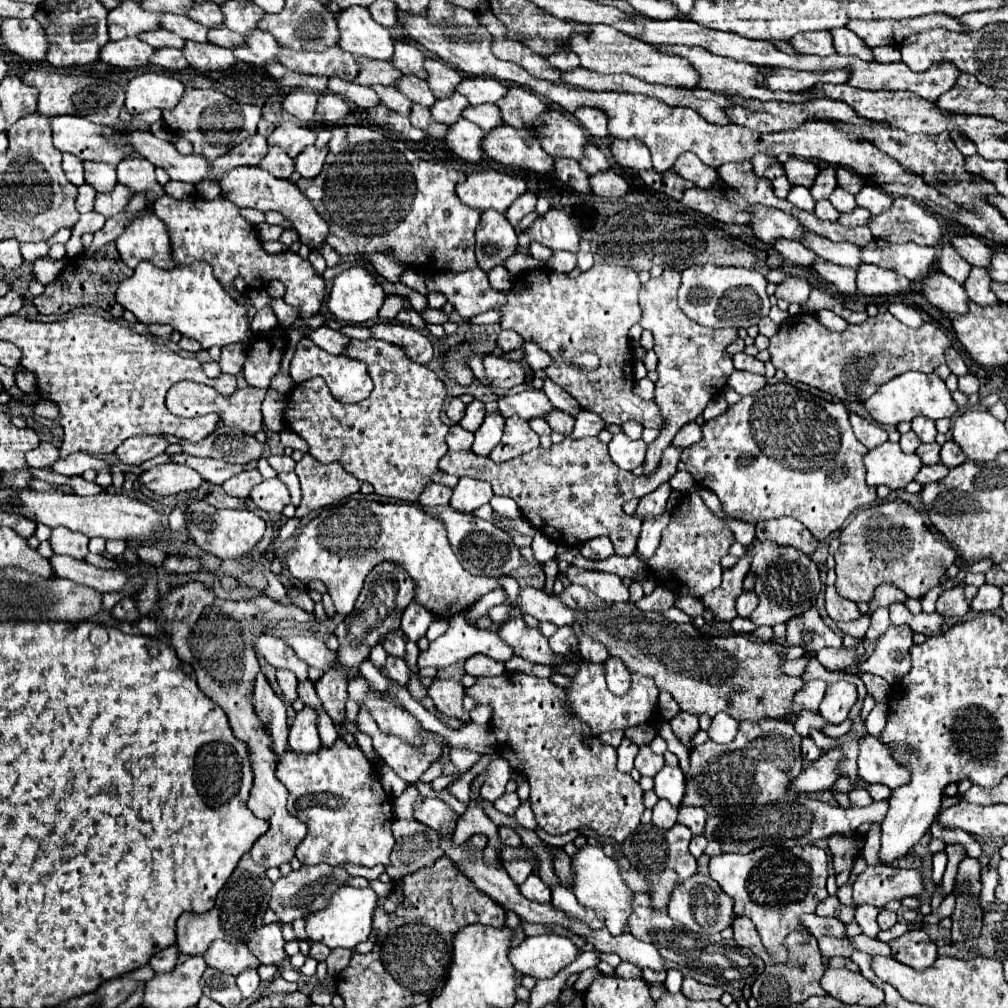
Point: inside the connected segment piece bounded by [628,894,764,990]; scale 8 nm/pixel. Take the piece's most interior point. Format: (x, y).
(719, 962)

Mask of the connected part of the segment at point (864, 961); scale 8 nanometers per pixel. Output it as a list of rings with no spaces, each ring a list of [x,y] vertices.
[[[856,950],[852,956],[850,956],[858,966],[860,966],[860,972],[862,972],[862,976],[866,976],[870,982],[874,982],[876,986],[880,986],[878,982],[878,978],[876,978],[876,974],[872,972],[872,968],[870,968],[870,962],[872,962],[872,956],[870,954],[866,954],[866,952],[860,952],[860,950]]]

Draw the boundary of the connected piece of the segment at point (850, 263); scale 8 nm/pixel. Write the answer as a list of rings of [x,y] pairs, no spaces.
[[[806,232],[802,238],[802,244],[808,246],[816,256],[834,262],[838,266],[848,266],[848,268],[860,268],[860,246],[852,242],[830,242],[828,238],[816,236],[812,232]]]

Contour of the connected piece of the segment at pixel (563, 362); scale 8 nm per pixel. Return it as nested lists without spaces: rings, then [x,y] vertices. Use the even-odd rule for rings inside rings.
[[[594,264],[588,272],[582,272],[576,278],[568,278],[566,274],[556,274],[548,268],[524,276],[514,278],[514,286],[510,290],[498,292],[488,284],[488,276],[482,268],[472,268],[464,272],[438,272],[430,278],[426,278],[426,288],[442,292],[448,302],[456,308],[456,312],[464,320],[472,320],[474,316],[486,312],[486,310],[502,310],[504,316],[500,326],[504,330],[514,330],[518,332],[526,342],[534,342],[540,346],[544,352],[552,354],[552,366],[544,368],[546,376],[556,382],[560,388],[564,388],[572,398],[578,400],[578,404],[584,410],[590,410],[598,414],[604,422],[612,424],[622,424],[626,420],[636,420],[644,428],[662,428],[664,422],[660,418],[660,408],[656,406],[654,400],[644,400],[634,394],[634,374],[632,374],[632,364],[634,356],[630,350],[628,342],[628,330],[640,322],[640,304],[638,304],[638,294],[640,294],[640,280],[638,274],[632,268],[626,266],[614,266],[614,264]],[[592,352],[600,358],[600,366],[596,370],[580,370],[580,366],[572,366],[572,358]]]

